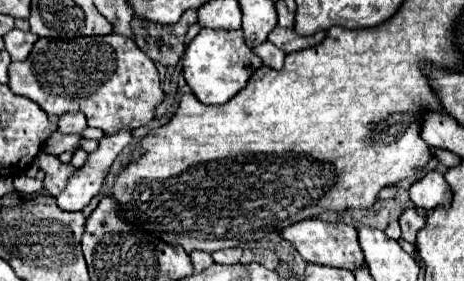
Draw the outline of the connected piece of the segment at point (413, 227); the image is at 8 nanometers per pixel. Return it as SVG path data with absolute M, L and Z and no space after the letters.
M405 209L403 215L399 217L399 225L401 225L401 237L409 243L415 243L415 235L417 231L427 223L427 217L421 213L415 213L415 209Z

